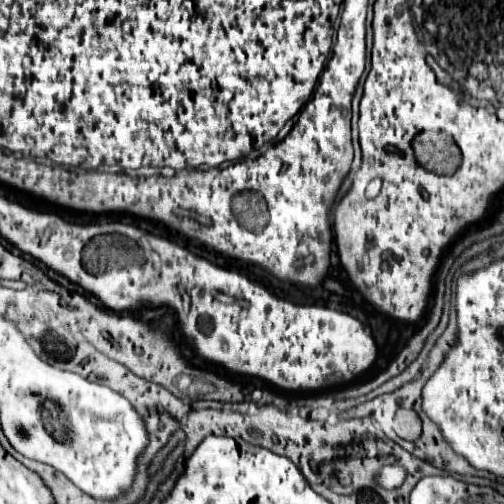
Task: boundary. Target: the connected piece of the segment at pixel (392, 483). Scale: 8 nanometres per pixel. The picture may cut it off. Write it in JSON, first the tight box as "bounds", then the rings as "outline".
{"bounds":[378,465,406,489],"outline":[[[388,465],[388,467],[382,467],[378,481],[380,481],[382,487],[394,489],[394,487],[402,485],[404,475],[406,475],[406,471],[402,471],[402,467],[398,467],[398,465]]]}

